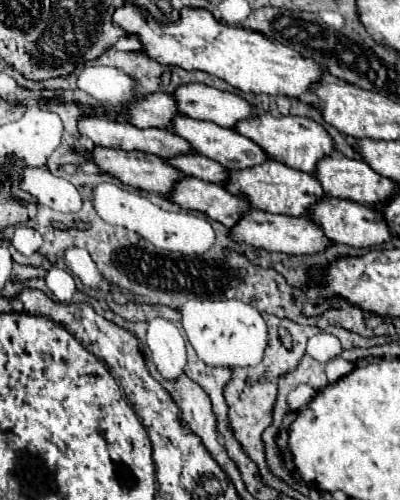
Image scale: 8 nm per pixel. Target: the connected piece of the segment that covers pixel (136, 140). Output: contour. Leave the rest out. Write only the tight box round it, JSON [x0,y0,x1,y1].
[79,117,195,159]

